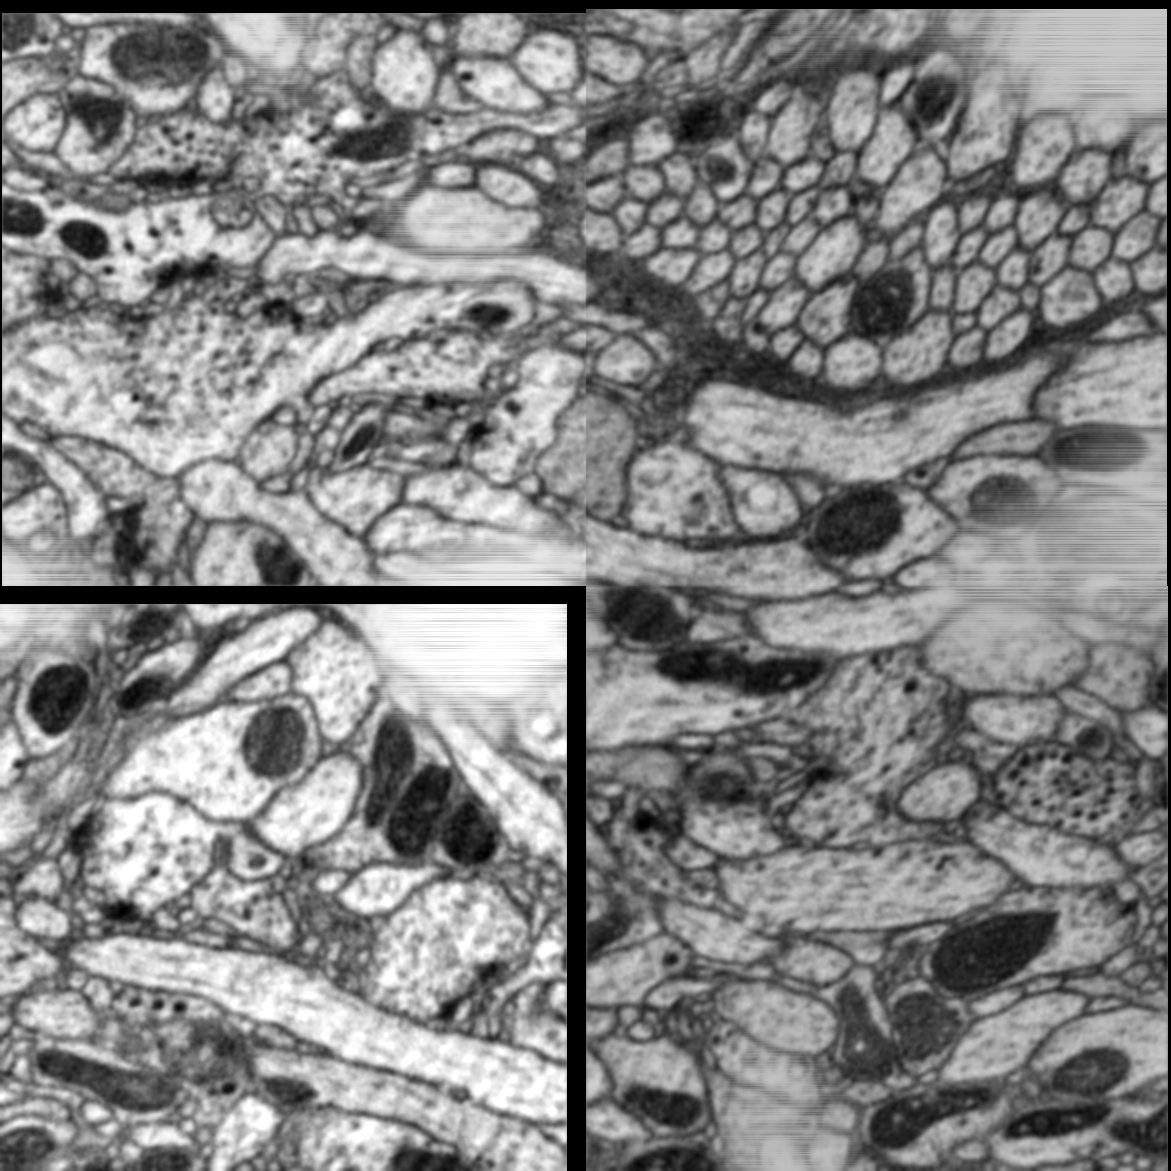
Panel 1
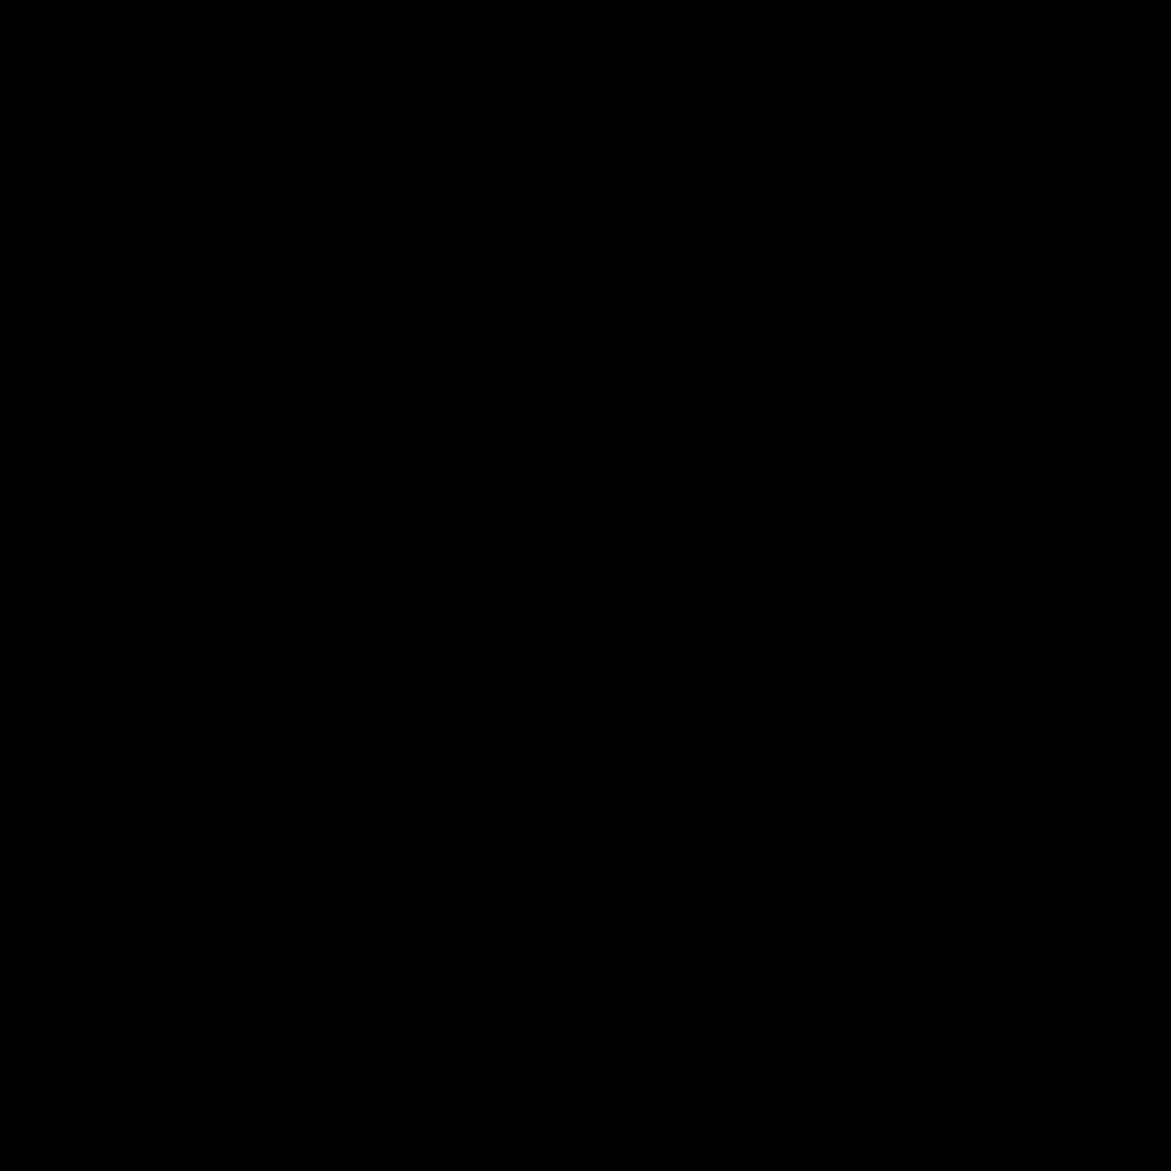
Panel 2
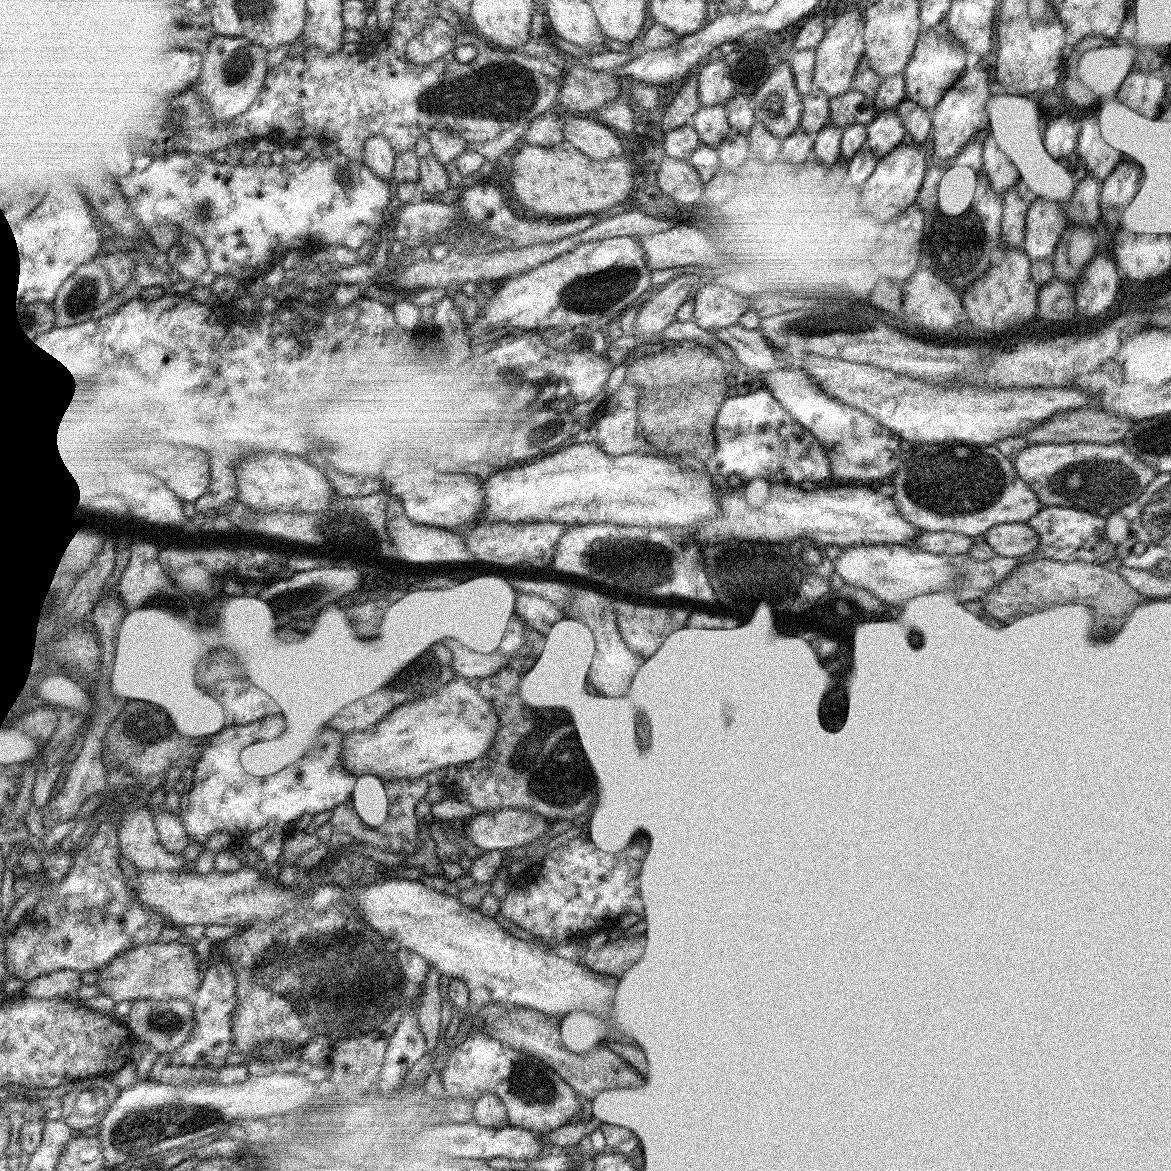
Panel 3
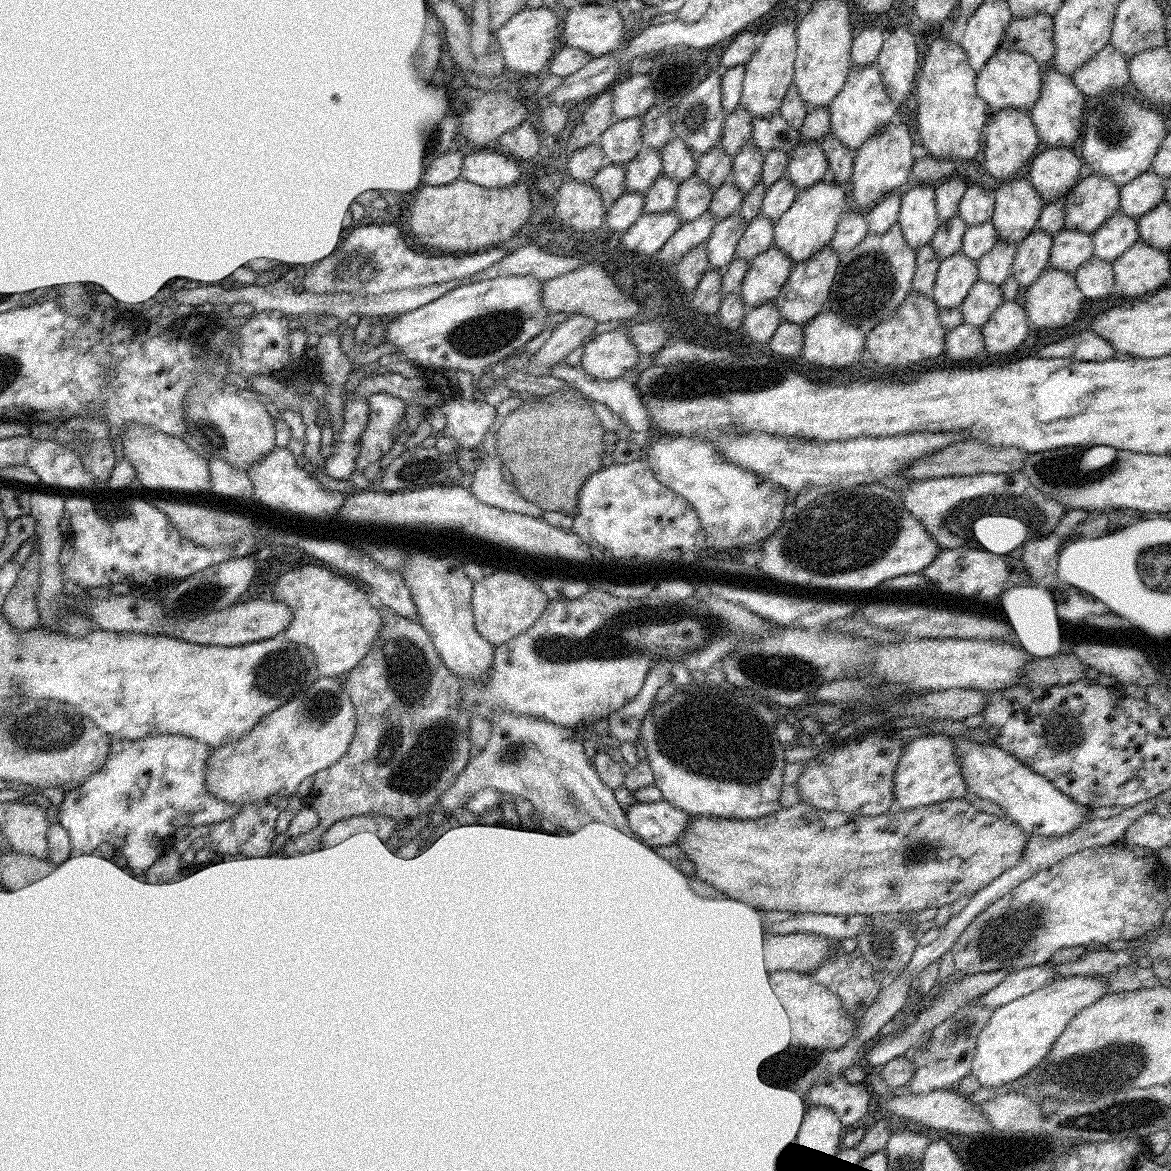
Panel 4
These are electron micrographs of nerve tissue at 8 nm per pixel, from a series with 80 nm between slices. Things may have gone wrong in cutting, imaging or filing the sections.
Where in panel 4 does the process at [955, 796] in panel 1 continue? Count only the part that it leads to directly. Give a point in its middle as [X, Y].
[925, 777]

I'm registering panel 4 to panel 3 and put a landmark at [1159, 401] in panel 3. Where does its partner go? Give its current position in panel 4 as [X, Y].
[1068, 433]

